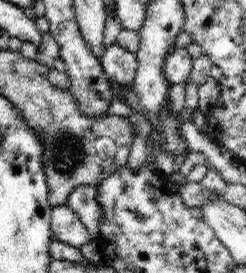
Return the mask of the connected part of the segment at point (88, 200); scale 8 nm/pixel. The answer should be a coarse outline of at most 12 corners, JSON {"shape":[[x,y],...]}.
{"shape":[[97,187],[73,189],[66,205],[99,237]]}

